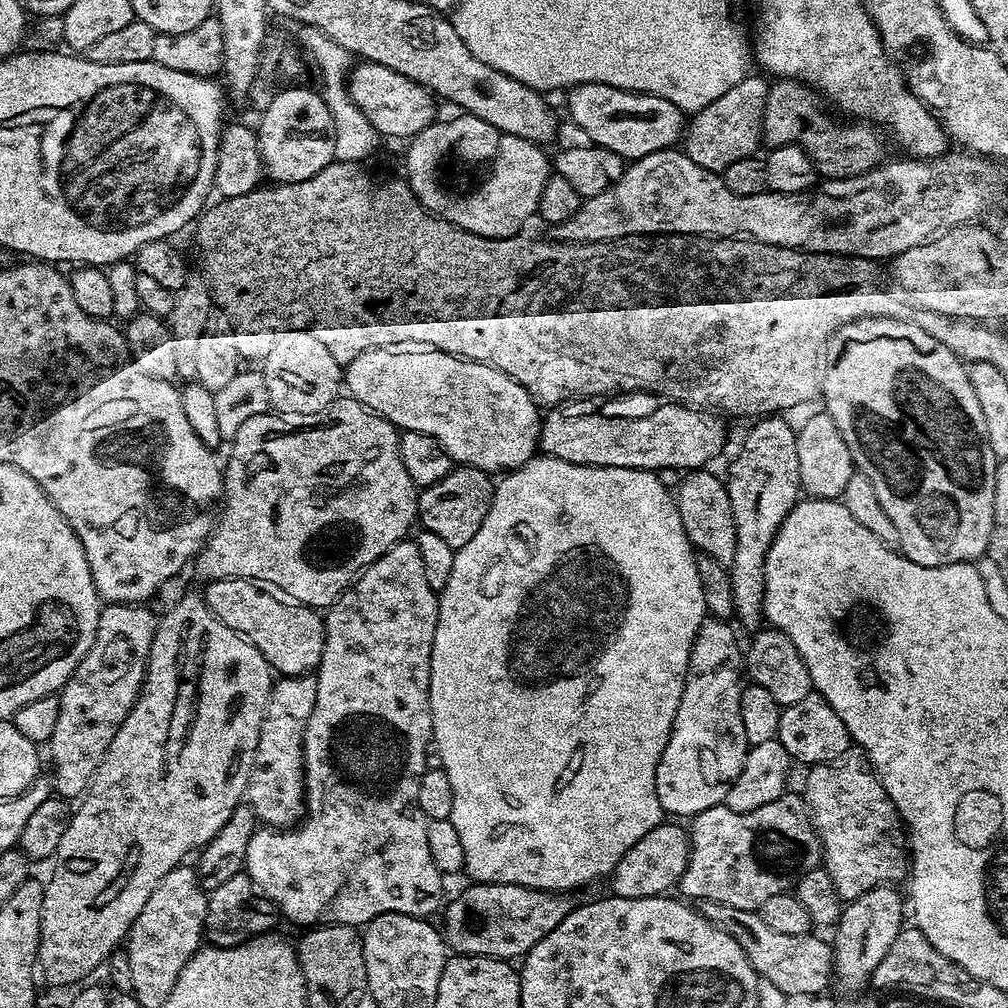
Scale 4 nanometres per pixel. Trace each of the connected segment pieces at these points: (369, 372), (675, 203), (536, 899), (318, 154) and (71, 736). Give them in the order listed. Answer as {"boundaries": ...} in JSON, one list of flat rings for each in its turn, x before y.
{"boundaries":[[[371,348,345,365,342,378,351,399,368,411,378,412,401,431,437,438,459,465,496,474,520,468,537,451,542,419,537,403,517,380,490,364,429,348]],[[664,148,631,161,619,180,602,190,602,194,587,197,579,210,561,224,555,225,555,239,574,244,593,244,603,240,621,240,624,236,645,234,683,234,709,238,740,238,760,240,783,248,798,248,805,252,834,252,837,256,864,256,877,262,902,254,910,246,924,244,950,228,971,224,992,204,1000,188,1000,172,991,159,969,154,964,150,945,151,928,158,903,158,881,163,866,174,845,180,817,182,805,192,786,194,767,190,749,196,730,194,717,173,706,170,685,156,683,151]],[[472,882,469,885,453,900,451,897,442,912,445,945,462,956,489,956,509,962,515,961,515,956,522,958,535,944,542,942,562,918,570,915,574,907,571,895,543,892,541,888,527,888,525,884]],[[308,88,277,91,259,120,260,163,263,175,267,179,269,176,273,185,301,184,336,160,334,118,330,118,330,110,319,91,311,92]],[[108,604,101,607,96,640,58,693,60,698,58,722,54,726,54,734,50,741,50,749,52,748,50,779,57,797,72,802,83,797,88,791,88,786,92,783,114,734,118,734,118,726,122,726,126,714,130,714,134,702,140,697,140,688,144,685,144,671,148,665,148,655,154,642,157,623,157,613,152,613,144,604]]]}

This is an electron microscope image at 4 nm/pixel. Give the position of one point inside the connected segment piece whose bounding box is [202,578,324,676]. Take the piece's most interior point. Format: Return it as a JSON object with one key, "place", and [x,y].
{"place":[290,636]}

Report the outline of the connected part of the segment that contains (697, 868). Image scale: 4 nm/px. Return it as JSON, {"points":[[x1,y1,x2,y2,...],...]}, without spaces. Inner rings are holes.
{"points":[[792,790,785,791,774,802,766,802,766,806,758,806,758,810,749,812,735,812,725,808,723,804,715,804,710,810,702,810,697,816,691,817,690,839,692,856,680,879,678,892,681,897,692,902,713,900,726,906,735,906,737,910,754,912,760,909,766,898,787,892,793,887,799,864,801,873,819,868,822,864,822,845,816,828,812,825,808,806,803,795,796,793,795,796]]}

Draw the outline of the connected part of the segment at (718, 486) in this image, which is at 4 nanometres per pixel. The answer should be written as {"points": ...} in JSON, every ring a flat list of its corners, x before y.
{"points":[[692,470,685,475,688,477,681,482,680,489,674,492,676,509,693,549,715,560,731,562,736,545,736,527,734,514,730,510,728,485,721,477,719,480,714,473,708,471,712,470]]}

